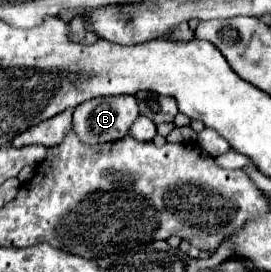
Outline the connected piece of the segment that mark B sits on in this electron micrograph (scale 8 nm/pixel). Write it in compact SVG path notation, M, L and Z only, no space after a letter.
M103 96L103 98L93 98L87 100L85 104L79 104L73 112L73 130L77 138L83 144L105 144L105 142L115 142L125 138L129 126L135 122L139 116L137 110L137 100L135 96Z

